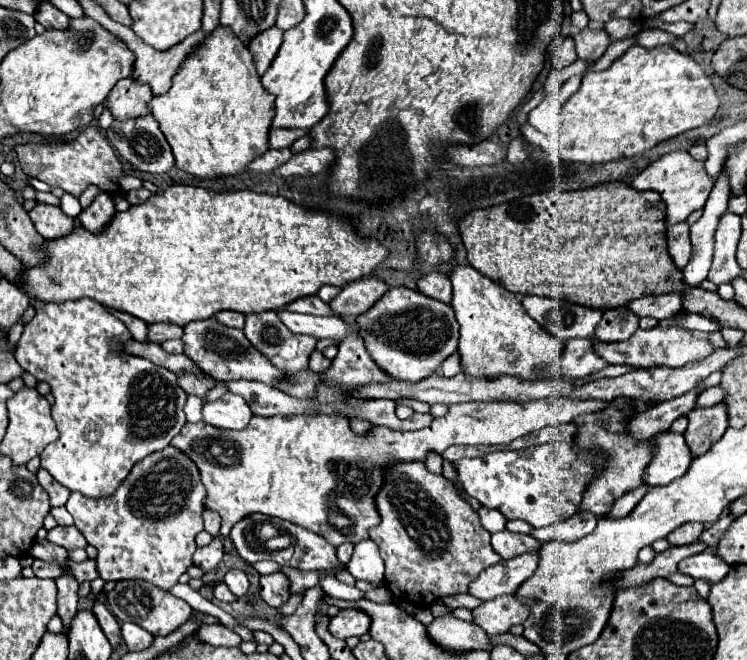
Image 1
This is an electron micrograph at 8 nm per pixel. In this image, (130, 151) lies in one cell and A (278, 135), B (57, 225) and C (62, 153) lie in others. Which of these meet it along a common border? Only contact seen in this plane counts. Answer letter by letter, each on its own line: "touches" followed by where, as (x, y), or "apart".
A: apart
B: apart
C: touches (112, 146)

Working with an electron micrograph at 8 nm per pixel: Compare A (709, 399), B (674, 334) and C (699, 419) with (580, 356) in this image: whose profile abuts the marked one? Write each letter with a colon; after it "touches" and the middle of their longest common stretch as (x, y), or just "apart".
A: apart
B: touches (598, 354)
C: apart

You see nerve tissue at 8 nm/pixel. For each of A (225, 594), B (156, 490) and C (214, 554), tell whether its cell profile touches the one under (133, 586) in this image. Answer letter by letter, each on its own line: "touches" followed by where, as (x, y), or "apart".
A: apart
B: touches (145, 580)
C: apart

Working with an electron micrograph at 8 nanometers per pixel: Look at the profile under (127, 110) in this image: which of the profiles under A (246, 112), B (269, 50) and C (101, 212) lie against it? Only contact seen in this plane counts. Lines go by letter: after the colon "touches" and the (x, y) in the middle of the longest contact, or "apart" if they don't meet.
A: touches (148, 106)
B: apart
C: apart

